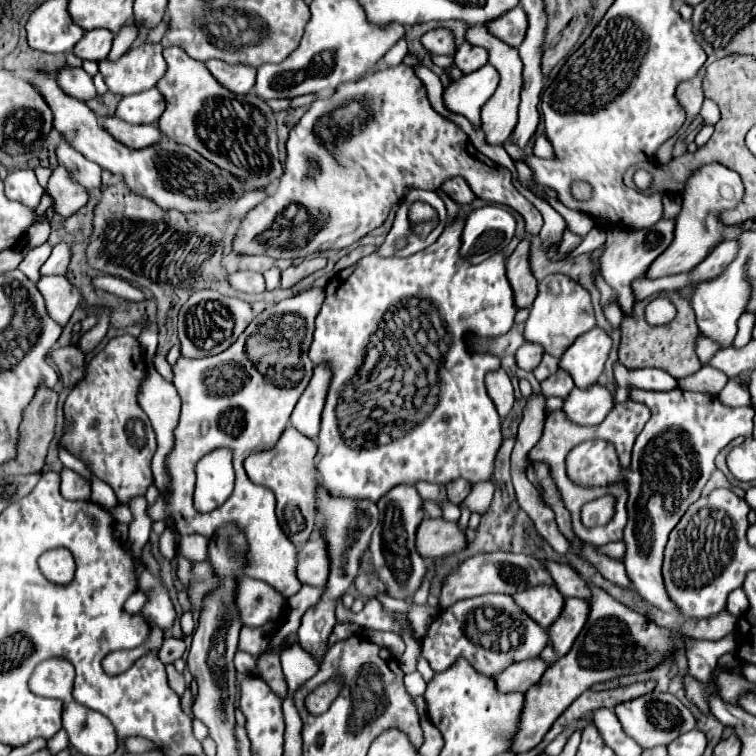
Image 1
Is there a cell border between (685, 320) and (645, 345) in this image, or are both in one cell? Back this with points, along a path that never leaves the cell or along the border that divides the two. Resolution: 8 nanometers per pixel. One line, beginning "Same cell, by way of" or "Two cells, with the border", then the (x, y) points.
Same cell, by way of (663, 336)

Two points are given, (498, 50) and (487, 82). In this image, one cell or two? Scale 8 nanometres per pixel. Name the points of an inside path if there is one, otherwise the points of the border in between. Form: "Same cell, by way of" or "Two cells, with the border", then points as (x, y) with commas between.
Two cells, with the border (482, 129), (480, 117), (482, 107), (493, 96), (500, 82), (497, 69), (488, 63)

